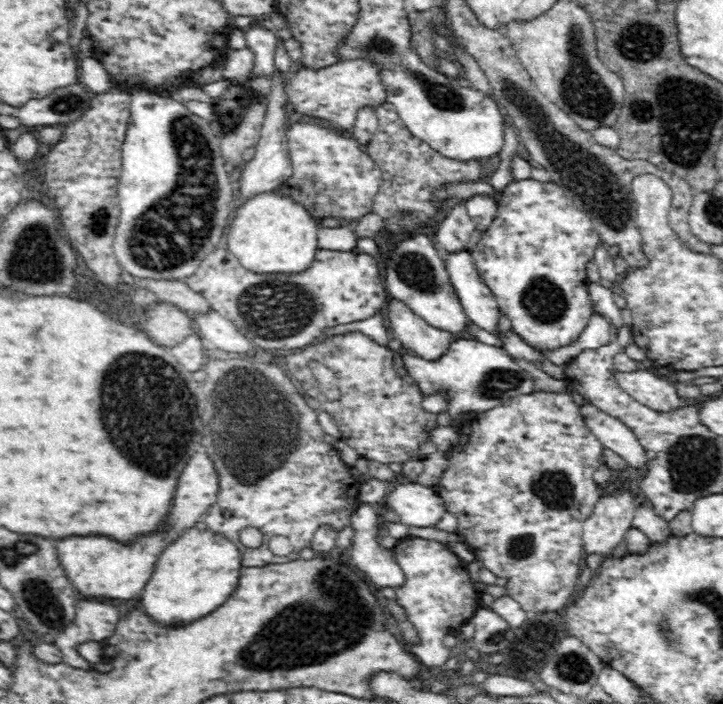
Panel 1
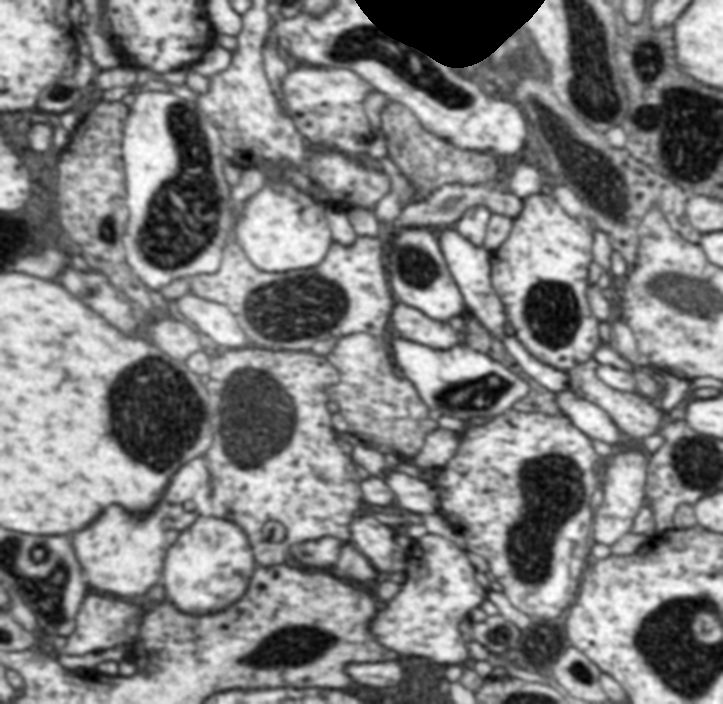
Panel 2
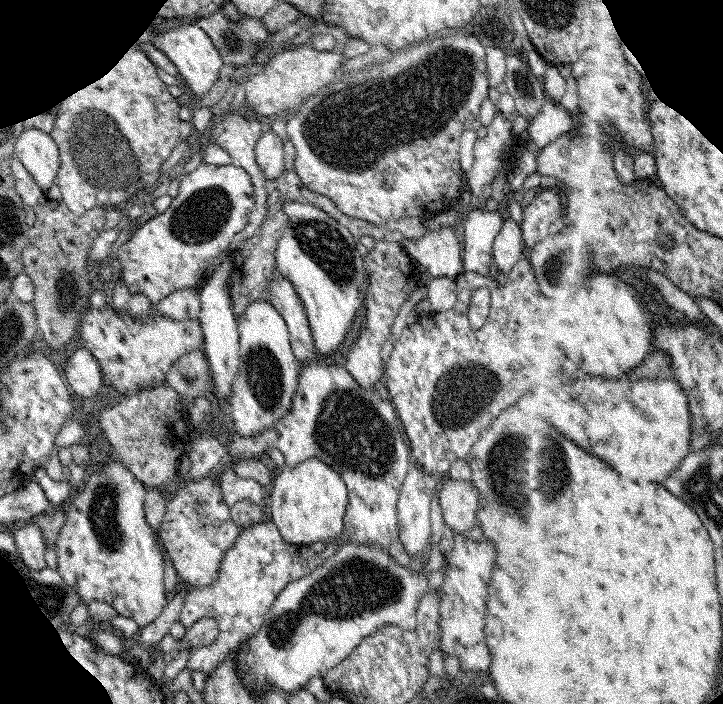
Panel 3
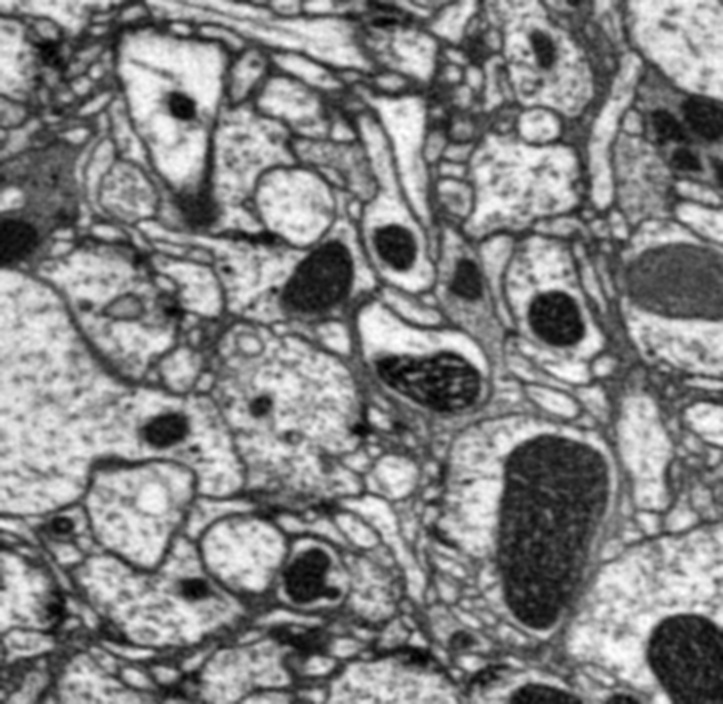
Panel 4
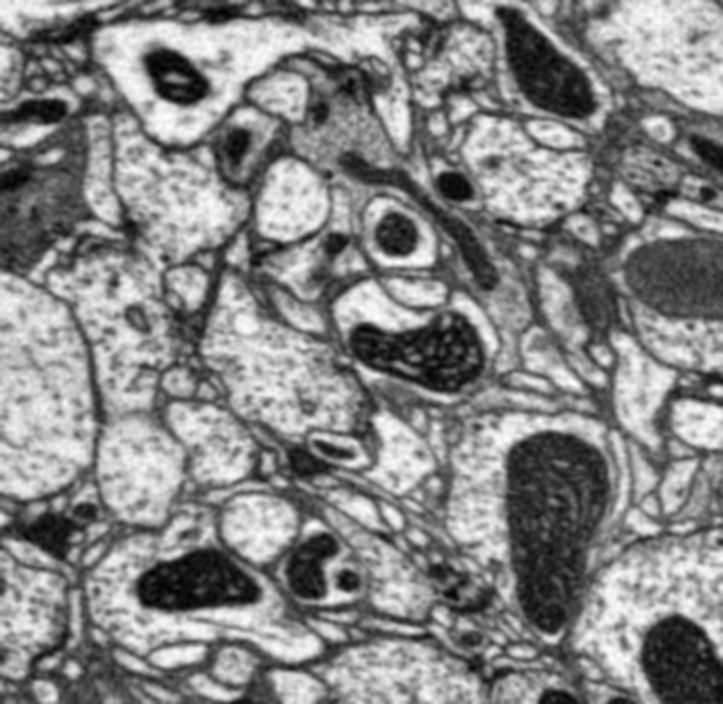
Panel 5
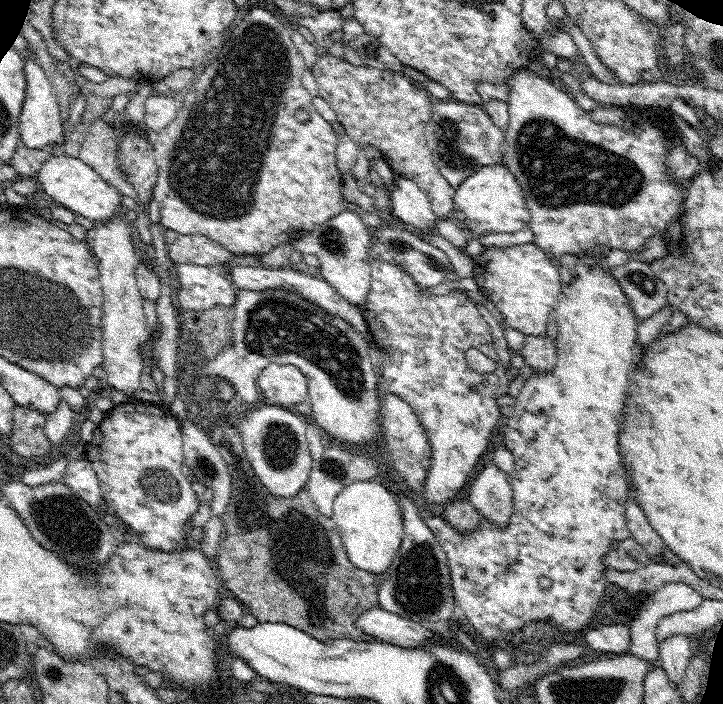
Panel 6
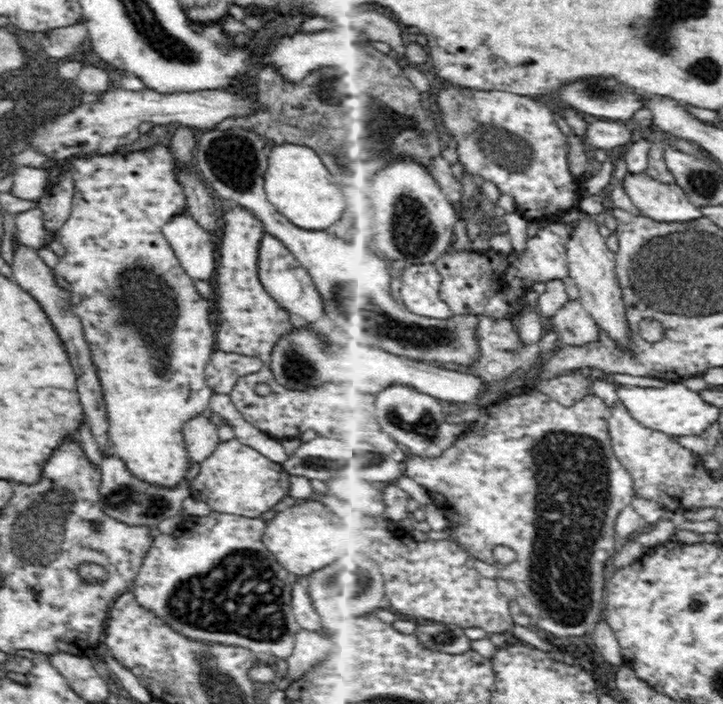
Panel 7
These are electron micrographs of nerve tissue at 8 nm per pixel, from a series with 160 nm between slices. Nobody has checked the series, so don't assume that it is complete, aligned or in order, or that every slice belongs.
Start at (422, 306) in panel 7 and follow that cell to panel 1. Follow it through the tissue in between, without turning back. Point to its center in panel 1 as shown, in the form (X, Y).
(430, 343)

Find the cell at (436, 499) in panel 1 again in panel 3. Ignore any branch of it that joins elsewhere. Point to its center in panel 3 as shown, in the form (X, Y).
(438, 251)

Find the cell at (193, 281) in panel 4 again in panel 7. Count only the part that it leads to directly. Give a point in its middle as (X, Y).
(194, 247)

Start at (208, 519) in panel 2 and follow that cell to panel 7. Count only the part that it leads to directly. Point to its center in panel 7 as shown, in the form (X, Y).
(306, 537)

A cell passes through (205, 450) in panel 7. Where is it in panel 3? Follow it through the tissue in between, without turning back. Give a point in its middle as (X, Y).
(458, 501)

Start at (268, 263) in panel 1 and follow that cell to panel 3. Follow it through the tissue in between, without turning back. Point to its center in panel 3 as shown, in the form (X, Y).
(309, 502)

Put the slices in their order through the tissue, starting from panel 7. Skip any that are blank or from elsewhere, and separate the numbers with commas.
7, 6, 5, 4, 3, 2, 1

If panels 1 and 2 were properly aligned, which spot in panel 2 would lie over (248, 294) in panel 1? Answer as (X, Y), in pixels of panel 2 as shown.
(252, 298)

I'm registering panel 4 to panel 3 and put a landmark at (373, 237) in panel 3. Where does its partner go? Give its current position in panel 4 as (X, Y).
(441, 436)

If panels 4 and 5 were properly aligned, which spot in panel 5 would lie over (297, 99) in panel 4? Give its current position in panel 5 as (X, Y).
(306, 90)

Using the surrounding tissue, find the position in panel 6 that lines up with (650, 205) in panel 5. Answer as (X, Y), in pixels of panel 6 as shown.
(47, 397)

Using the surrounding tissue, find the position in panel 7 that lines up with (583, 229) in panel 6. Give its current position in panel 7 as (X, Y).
(192, 546)

